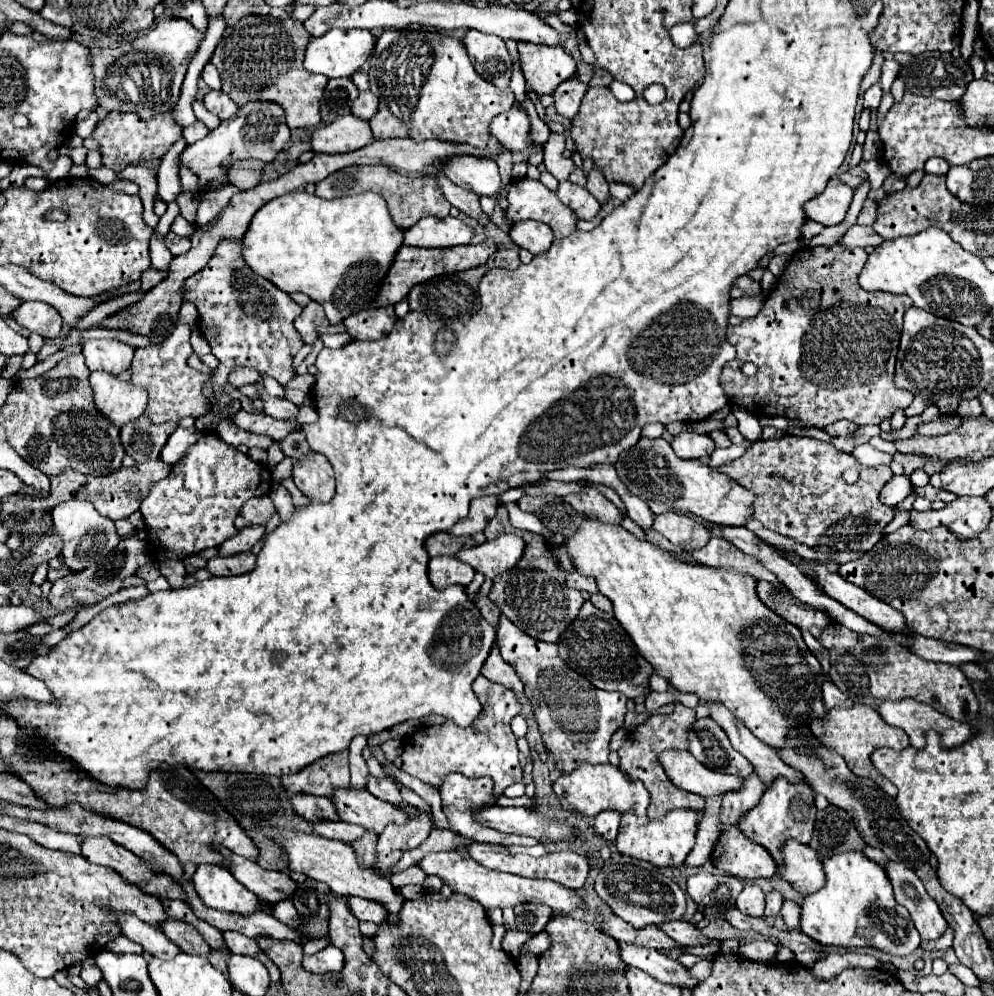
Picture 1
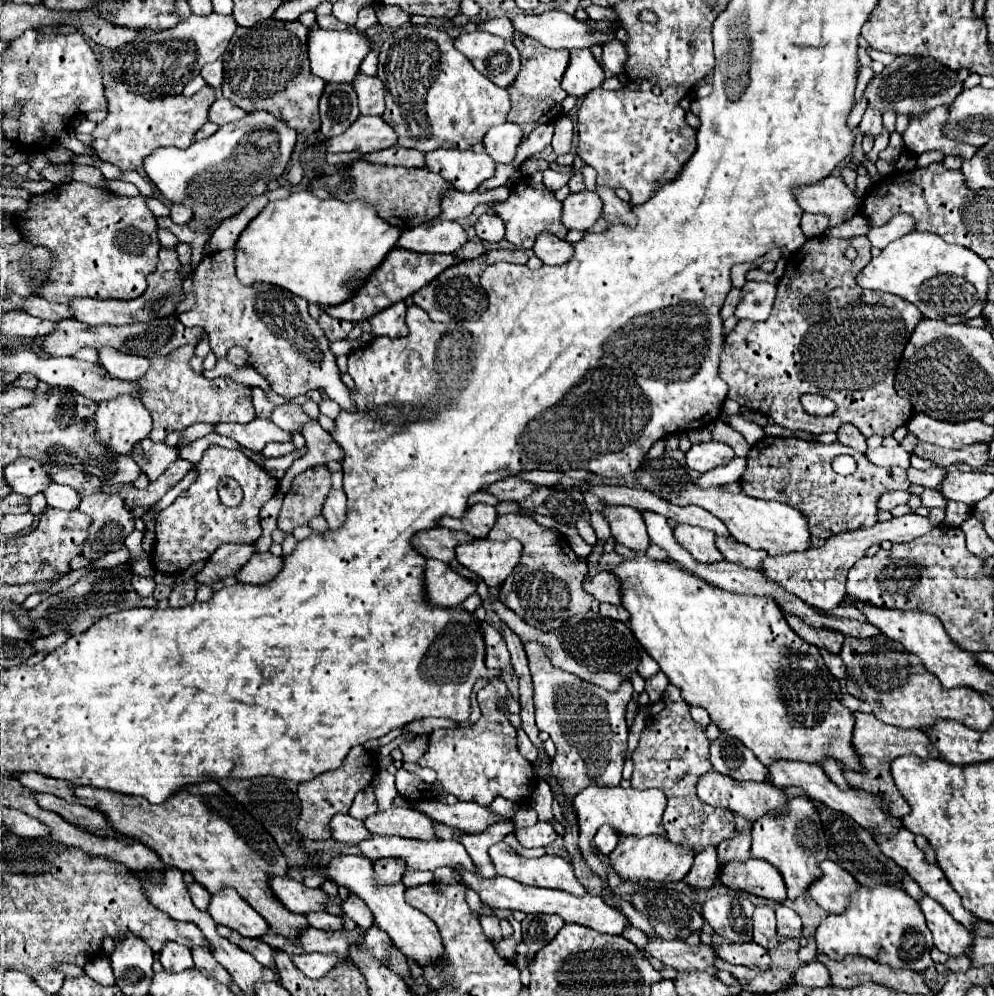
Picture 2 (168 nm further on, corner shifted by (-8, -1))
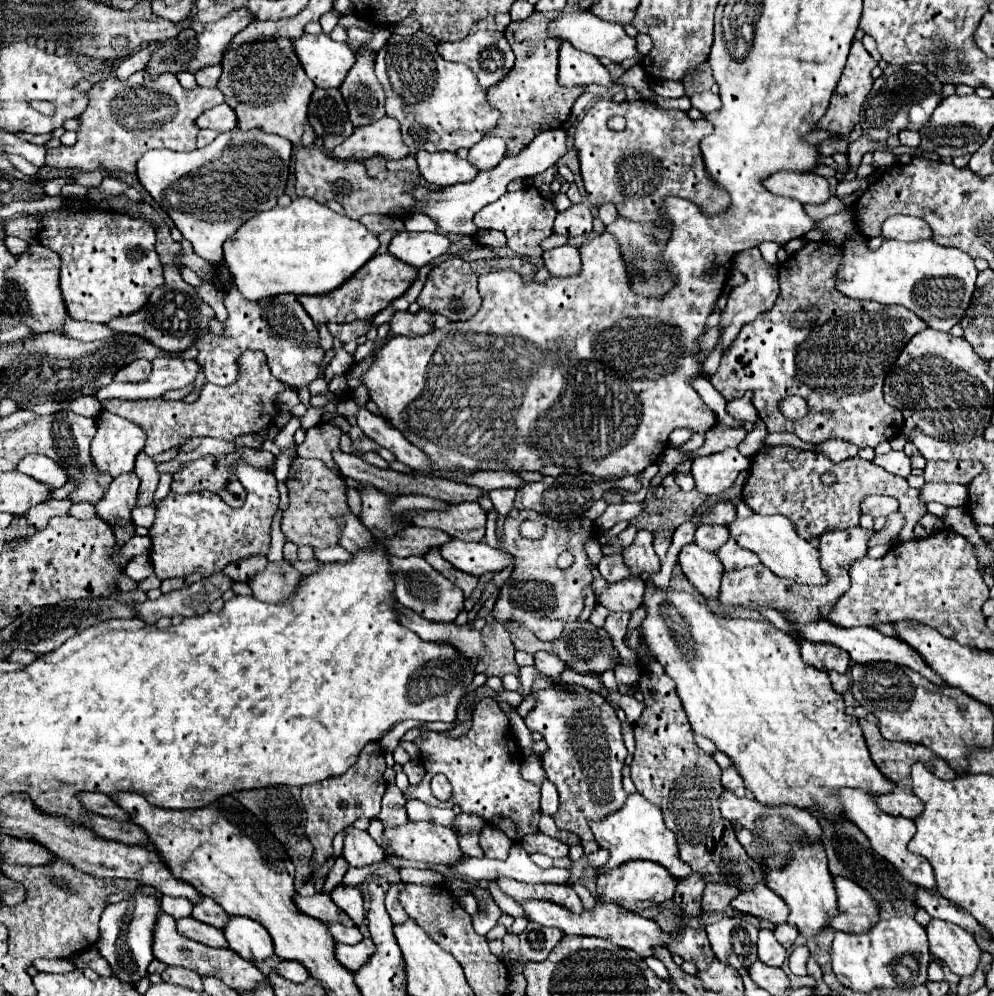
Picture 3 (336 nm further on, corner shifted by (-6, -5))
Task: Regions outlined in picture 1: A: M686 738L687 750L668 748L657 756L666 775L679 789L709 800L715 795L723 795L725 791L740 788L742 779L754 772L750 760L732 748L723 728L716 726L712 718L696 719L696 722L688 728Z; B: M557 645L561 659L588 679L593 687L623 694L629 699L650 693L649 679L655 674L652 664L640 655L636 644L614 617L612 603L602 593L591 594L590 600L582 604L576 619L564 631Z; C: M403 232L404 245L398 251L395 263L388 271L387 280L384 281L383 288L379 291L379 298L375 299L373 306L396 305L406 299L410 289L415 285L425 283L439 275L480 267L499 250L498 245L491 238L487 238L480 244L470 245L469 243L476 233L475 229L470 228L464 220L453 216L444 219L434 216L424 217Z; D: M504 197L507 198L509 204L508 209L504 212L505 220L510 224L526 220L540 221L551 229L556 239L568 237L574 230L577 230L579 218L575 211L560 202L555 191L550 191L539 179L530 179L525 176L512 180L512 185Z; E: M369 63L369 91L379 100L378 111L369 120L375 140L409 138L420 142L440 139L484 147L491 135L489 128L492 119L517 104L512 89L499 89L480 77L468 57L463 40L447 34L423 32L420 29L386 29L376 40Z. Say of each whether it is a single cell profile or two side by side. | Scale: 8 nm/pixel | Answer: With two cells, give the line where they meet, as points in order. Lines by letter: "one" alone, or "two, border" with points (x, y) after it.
A: two, border (686, 750), (709, 769), (737, 775), (741, 779)
B: two, border (589, 601), (604, 611), (612, 612)
C: two, border (468, 244), (455, 244), (449, 247), (404, 245)
D: one
E: one

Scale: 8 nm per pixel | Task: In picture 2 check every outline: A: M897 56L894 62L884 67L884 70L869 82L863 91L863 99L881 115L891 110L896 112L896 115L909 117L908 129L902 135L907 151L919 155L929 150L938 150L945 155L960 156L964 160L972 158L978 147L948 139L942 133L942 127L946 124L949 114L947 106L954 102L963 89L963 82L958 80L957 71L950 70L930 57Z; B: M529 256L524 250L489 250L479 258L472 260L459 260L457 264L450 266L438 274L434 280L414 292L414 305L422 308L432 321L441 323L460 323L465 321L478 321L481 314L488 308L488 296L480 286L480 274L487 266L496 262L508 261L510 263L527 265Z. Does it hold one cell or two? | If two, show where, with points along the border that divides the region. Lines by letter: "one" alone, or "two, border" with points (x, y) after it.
A: two, border (946, 107), (944, 105), (933, 107), (922, 115), (910, 119)
B: one

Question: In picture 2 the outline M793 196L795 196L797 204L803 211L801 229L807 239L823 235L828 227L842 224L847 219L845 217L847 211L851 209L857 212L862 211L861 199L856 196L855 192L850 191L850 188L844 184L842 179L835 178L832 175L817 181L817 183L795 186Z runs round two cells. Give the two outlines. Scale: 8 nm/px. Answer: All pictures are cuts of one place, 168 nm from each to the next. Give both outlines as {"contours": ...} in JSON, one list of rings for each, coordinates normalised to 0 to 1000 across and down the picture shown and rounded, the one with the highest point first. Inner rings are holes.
{"contours":[[[[839,177],[822,182],[822,184],[800,187],[798,197],[808,214],[830,215],[834,219],[834,228],[847,225],[854,211],[867,212],[866,200]]],[[[808,214],[806,230],[812,240],[828,236],[834,228],[834,219],[830,215]]]]}

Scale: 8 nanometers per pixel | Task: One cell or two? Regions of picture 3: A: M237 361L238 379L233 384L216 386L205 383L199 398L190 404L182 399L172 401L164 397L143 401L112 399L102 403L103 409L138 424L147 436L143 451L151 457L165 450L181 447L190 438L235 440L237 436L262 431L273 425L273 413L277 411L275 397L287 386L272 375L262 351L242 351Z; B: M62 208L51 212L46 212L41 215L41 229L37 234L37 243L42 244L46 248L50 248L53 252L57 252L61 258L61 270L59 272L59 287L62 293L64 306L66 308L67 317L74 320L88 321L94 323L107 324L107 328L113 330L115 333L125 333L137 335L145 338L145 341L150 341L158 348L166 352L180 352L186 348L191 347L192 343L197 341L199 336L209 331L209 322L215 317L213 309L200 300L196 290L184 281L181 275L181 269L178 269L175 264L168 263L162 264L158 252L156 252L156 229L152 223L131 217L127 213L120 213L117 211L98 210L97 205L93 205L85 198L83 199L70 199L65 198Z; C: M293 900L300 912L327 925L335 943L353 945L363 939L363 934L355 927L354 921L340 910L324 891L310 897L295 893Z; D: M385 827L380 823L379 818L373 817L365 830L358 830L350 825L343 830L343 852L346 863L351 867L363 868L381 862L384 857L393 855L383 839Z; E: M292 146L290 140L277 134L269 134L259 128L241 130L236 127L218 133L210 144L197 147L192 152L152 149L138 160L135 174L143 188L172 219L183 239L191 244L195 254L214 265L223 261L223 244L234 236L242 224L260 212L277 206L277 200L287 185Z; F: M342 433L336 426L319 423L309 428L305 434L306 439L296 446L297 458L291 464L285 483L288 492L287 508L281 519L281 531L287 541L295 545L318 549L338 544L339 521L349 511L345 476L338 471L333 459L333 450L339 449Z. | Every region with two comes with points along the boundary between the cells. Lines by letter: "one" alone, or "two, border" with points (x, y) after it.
A: one
B: two, border (163, 265), (163, 282), (149, 294), (141, 308), (126, 315), (114, 317), (107, 323)
C: two, border (327, 925), (330, 922), (338, 922), (354, 926)
D: two, border (367, 830), (382, 848), (385, 855)
E: one
F: two, border (297, 457), (320, 459), (343, 478)

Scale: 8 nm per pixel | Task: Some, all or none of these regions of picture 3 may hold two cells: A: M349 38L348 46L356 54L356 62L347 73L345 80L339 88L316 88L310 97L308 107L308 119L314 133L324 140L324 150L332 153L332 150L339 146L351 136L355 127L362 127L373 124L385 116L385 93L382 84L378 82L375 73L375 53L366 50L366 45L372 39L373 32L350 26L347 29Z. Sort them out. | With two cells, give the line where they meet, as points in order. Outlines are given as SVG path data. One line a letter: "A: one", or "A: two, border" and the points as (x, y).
A: two, border (339, 88), (339, 92), (348, 110), (349, 120), (355, 126)

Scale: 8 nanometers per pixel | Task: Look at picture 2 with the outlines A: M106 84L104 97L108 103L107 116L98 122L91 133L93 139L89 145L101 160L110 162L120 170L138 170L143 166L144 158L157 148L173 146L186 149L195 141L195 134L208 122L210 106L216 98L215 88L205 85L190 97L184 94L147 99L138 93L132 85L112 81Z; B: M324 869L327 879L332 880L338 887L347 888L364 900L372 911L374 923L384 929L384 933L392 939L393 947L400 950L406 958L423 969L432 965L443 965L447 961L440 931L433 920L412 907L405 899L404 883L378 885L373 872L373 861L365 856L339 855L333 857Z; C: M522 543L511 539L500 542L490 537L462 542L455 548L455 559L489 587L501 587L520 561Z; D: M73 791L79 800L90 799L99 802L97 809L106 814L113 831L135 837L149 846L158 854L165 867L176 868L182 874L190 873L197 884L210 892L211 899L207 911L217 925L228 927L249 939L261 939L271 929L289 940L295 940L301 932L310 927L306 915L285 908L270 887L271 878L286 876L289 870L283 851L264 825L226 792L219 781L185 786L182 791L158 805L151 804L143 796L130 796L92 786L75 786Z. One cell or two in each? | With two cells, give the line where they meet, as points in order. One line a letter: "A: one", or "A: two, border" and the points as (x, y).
A: one
B: one
C: one
D: two, border (211, 895), (223, 887), (231, 887), (266, 922), (269, 928)

